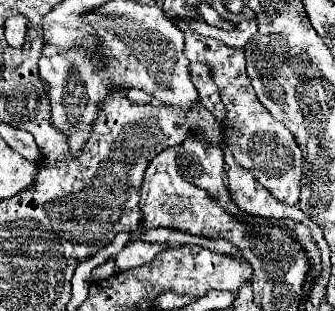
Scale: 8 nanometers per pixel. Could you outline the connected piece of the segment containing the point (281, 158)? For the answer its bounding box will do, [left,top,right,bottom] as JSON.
[185,30,303,206]

